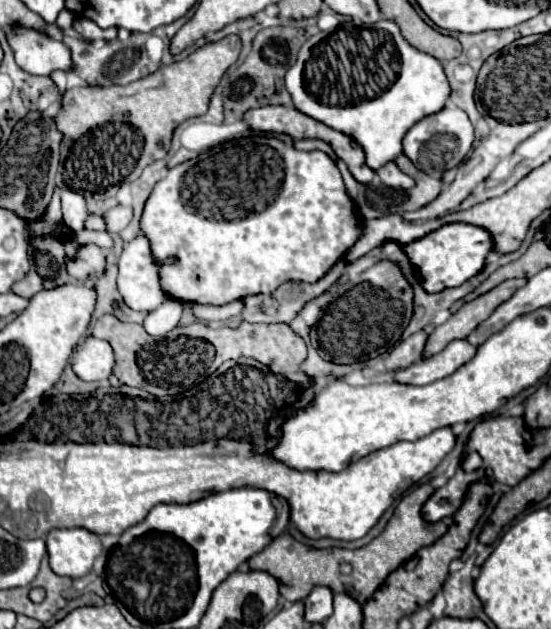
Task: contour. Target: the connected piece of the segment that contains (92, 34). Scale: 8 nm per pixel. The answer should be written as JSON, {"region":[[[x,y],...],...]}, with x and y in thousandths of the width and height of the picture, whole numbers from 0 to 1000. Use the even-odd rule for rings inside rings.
{"region":[[[138,30],[134,33],[134,46],[160,65],[174,65],[174,62],[200,65],[200,62],[211,62],[211,46],[207,43],[181,46],[181,43],[174,43],[174,37],[167,37],[160,30]]]}

